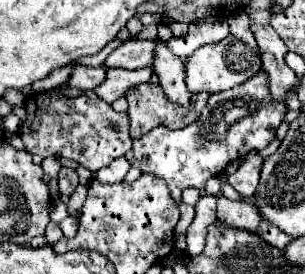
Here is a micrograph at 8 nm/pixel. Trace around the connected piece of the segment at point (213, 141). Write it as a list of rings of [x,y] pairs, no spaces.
[[[261,70],[257,76],[241,86],[225,92],[211,94],[201,118],[183,130],[167,130],[157,126],[145,136],[133,140],[133,160],[131,166],[145,174],[153,174],[167,182],[167,188],[175,202],[181,200],[181,192],[189,186],[203,190],[211,176],[217,176],[227,168],[231,160],[239,160],[249,150],[265,148],[279,128],[285,106],[271,100],[267,74]]]

